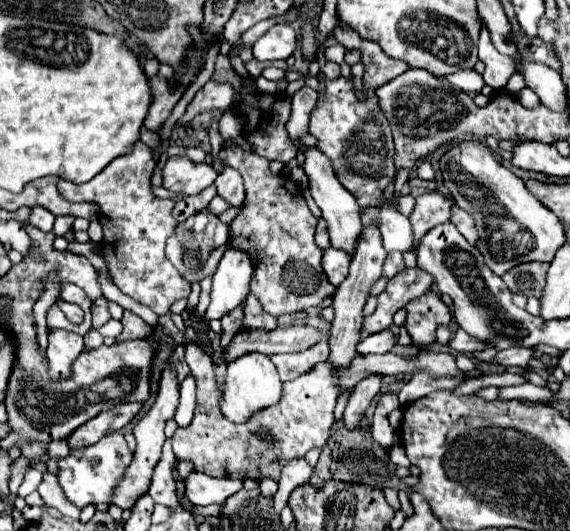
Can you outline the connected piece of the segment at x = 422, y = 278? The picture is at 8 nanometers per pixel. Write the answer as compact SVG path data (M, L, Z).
M404 269L396 277L390 279L388 287L378 295L378 307L372 315L366 315L360 329L360 341L364 341L368 335L378 333L382 329L388 329L392 325L392 317L398 309L406 307L406 303L412 297L420 297L426 291L430 291L430 285L434 283L434 277L430 277L422 269Z

